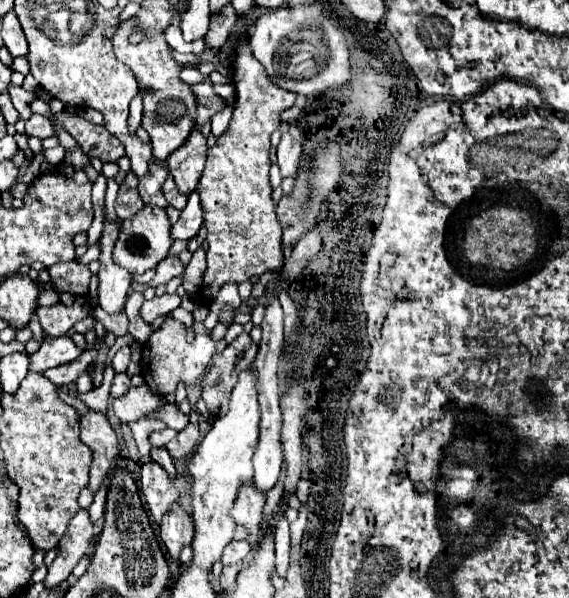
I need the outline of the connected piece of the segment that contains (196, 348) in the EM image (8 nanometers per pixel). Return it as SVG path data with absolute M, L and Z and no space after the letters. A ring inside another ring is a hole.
M170 313L164 317L164 323L160 329L156 329L148 343L142 349L142 375L144 381L150 381L150 389L156 395L172 395L176 393L178 383L184 383L186 387L192 387L198 383L198 379L206 373L210 359L214 357L214 353L218 351L218 343L212 339L210 329L204 327L204 323L194 321L192 323L192 333L194 333L194 341L188 341L188 327L180 321L176 321Z

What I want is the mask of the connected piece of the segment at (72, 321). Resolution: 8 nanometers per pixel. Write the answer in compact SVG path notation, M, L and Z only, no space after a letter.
M76 297L76 301L70 307L58 301L52 307L38 307L36 315L46 335L60 337L66 335L78 321L90 315L90 303L82 297Z

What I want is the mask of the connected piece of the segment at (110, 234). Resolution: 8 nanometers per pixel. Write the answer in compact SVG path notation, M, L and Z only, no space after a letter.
M104 221L104 231L100 237L100 243L102 243L100 263L102 263L102 267L98 271L98 279L100 279L98 303L110 315L124 311L126 297L128 297L130 283L132 283L130 273L126 273L126 269L118 267L112 261L112 249L114 249L116 239L118 239L118 221L114 221L114 223Z

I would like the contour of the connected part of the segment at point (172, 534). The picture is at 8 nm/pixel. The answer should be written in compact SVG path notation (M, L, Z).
M174 503L172 509L162 517L160 539L166 545L166 551L172 561L178 561L180 551L192 543L194 525L190 521L190 515L178 503Z

